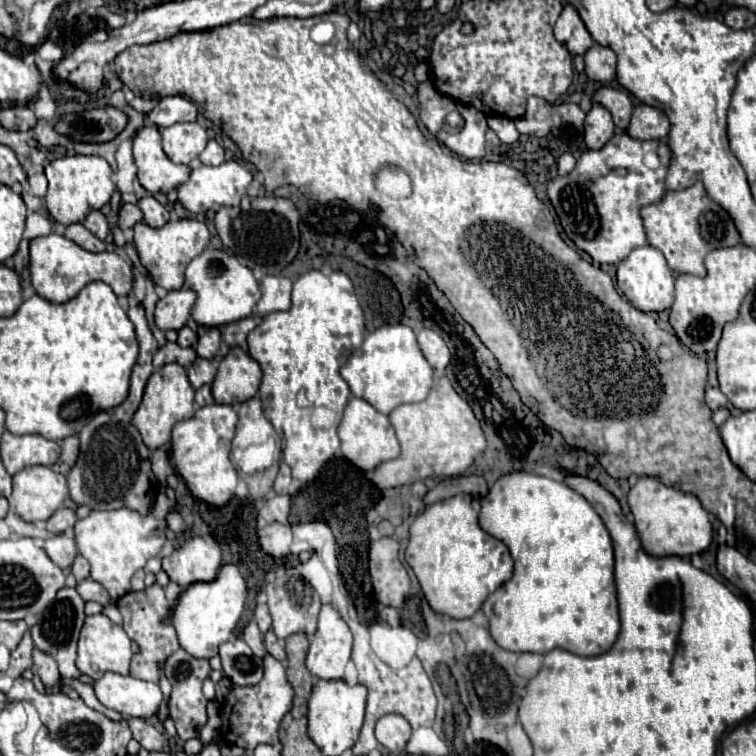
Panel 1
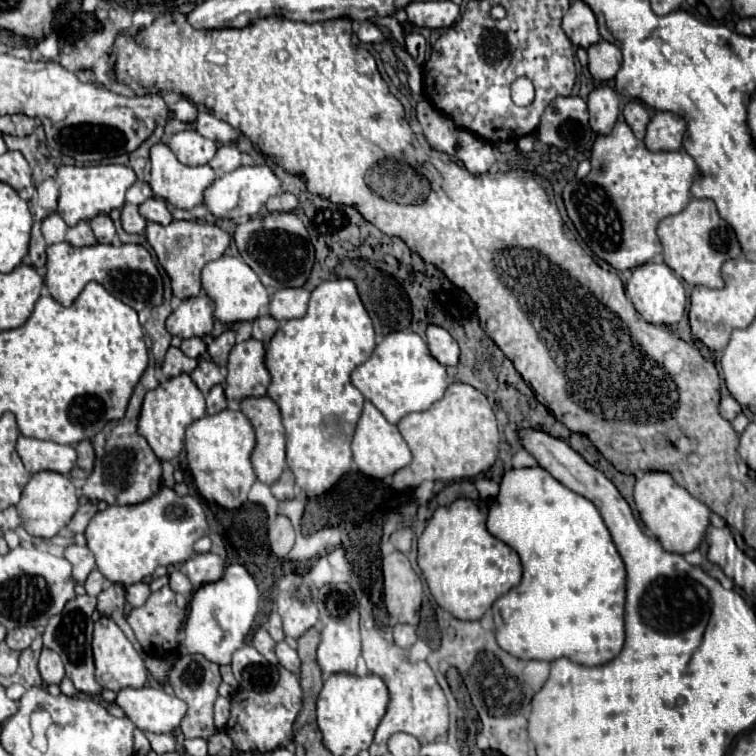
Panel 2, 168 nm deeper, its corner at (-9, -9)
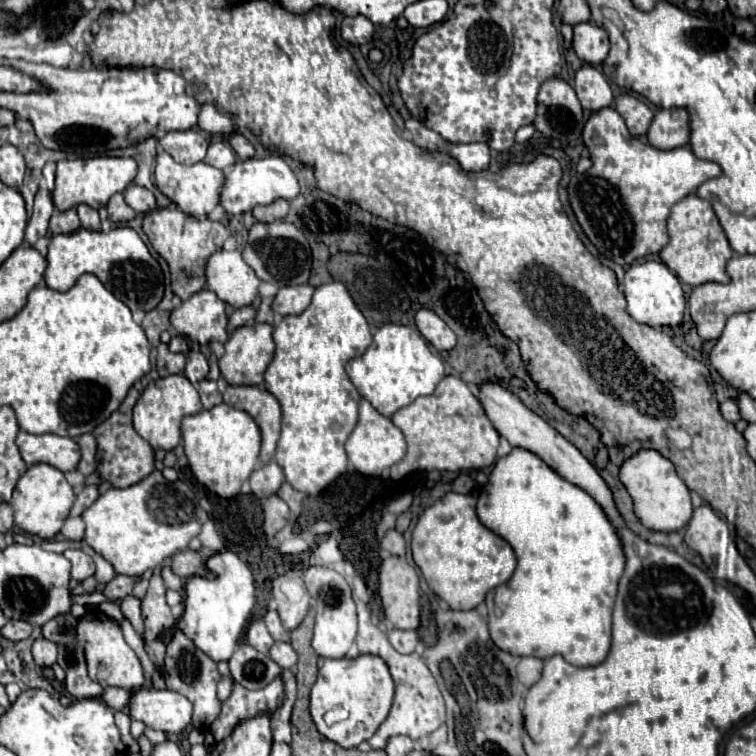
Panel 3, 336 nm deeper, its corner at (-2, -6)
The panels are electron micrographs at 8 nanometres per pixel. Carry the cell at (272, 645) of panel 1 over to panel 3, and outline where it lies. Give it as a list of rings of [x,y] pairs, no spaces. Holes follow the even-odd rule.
[[[274,642],[270,648],[270,658],[280,666],[280,668],[290,668],[296,664],[296,652],[288,642]]]

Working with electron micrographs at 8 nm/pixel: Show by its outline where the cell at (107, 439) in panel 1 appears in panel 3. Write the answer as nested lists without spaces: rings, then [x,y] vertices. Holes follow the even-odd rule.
[[[130,388],[128,396],[120,404],[120,408],[106,422],[96,426],[92,432],[92,436],[98,442],[96,472],[100,474],[102,480],[110,482],[114,488],[128,488],[132,484],[138,484],[154,470],[154,450],[152,450],[152,446],[148,446],[148,442],[144,442],[144,438],[140,438],[140,434],[132,426],[132,406],[136,404],[138,396],[140,396],[140,392],[136,388]]]

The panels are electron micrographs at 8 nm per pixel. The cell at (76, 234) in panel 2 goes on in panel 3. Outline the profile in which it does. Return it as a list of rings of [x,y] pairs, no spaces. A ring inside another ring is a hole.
[[[74,210],[54,212],[50,218],[50,232],[52,234],[72,234],[78,228],[80,228],[80,218]]]

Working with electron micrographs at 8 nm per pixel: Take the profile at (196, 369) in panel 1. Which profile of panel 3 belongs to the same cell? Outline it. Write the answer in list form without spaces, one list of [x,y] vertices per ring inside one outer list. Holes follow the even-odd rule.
[[[200,350],[188,352],[188,356],[186,356],[186,372],[184,374],[192,384],[198,384],[208,376],[208,360]]]

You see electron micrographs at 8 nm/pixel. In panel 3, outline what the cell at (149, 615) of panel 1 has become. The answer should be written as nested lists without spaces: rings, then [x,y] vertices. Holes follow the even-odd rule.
[[[154,570],[154,576],[150,578],[148,594],[142,600],[142,618],[144,618],[144,632],[140,634],[142,640],[152,642],[156,640],[164,630],[174,628],[176,620],[172,616],[170,606],[164,598],[166,586],[162,582],[162,576],[158,570]]]

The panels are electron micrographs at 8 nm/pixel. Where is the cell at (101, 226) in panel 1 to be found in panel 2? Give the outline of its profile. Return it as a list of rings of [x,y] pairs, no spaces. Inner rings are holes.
[[[97,215],[89,221],[95,237],[99,243],[111,243],[113,237],[115,237],[115,225],[111,221],[109,215]]]

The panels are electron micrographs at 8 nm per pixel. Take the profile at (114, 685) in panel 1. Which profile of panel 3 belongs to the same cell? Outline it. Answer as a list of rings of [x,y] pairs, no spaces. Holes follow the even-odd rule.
[[[140,688],[130,694],[130,716],[148,728],[180,734],[192,720],[192,702],[172,690]]]

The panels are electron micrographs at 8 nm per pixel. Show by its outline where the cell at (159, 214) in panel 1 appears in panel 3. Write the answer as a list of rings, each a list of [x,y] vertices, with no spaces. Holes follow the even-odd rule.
[[[130,184],[124,192],[126,196],[126,204],[130,208],[134,208],[134,212],[140,212],[140,214],[148,214],[148,212],[154,212],[158,206],[156,206],[156,200],[154,200],[154,194],[142,186],[136,186],[136,184]]]

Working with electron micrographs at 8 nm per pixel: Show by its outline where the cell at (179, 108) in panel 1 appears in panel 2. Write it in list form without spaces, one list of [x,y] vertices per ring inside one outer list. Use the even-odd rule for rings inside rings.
[[[207,111],[199,113],[199,117],[195,121],[195,127],[203,137],[207,137],[211,141],[217,141],[217,143],[223,143],[223,145],[239,141],[239,131],[235,127],[231,127],[229,123],[221,121],[221,119],[215,119]]]

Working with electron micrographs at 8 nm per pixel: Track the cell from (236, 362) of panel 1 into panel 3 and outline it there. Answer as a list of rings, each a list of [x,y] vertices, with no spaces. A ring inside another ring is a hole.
[[[254,324],[254,326],[242,326],[236,328],[234,334],[224,344],[226,352],[218,360],[220,372],[224,380],[232,386],[258,386],[264,382],[264,372],[272,360],[274,354],[274,340],[272,340],[272,326],[270,324]]]

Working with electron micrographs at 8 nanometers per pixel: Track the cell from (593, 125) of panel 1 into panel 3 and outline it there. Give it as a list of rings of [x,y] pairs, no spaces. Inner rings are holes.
[[[584,64],[576,72],[574,90],[576,90],[576,96],[582,104],[582,108],[588,112],[598,112],[602,108],[608,108],[614,100],[612,88],[610,88],[606,76],[590,64]]]

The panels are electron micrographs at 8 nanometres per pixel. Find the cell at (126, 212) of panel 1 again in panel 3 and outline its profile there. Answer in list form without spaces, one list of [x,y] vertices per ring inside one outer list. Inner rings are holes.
[[[114,194],[112,198],[110,198],[110,202],[106,204],[106,208],[108,208],[108,214],[110,214],[110,220],[114,222],[114,224],[122,224],[122,222],[130,222],[134,216],[136,216],[136,212],[126,204],[126,200],[124,200],[124,194]]]

